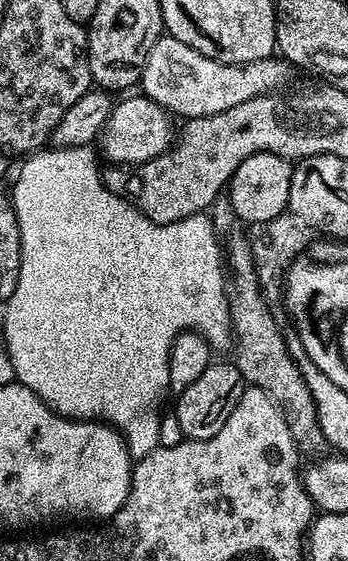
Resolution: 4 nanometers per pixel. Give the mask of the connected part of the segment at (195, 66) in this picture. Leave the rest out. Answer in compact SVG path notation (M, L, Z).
M161 35L146 55L139 84L144 85L143 96L157 101L169 114L199 119L218 115L218 111L230 111L230 107L238 107L238 103L246 103L246 99L279 90L288 72L287 62L276 55L249 65L223 65L202 55L202 51L194 51L194 47L186 47L186 43L178 39Z

